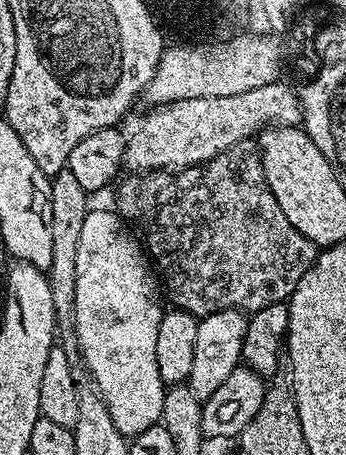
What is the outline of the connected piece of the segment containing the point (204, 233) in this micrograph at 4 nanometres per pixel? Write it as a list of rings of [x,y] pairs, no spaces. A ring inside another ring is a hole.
[[[245,140],[234,144],[230,148],[218,152],[218,156],[201,162],[198,166],[186,166],[177,169],[175,172],[165,168],[126,178],[115,187],[115,190],[117,189],[115,209],[142,239],[142,245],[153,267],[158,271],[158,278],[166,291],[166,298],[172,301],[171,305],[177,310],[185,310],[187,314],[194,315],[198,320],[223,310],[253,312],[266,308],[267,305],[278,304],[279,302],[287,303],[294,292],[294,288],[298,288],[298,280],[302,280],[302,276],[306,276],[306,272],[314,264],[318,248],[309,238],[302,236],[302,232],[298,232],[298,228],[294,228],[294,224],[290,224],[290,220],[286,220],[286,212],[282,212],[278,200],[274,200],[274,192],[270,192],[270,184],[266,184],[266,176],[260,159],[260,148],[255,141]]]

